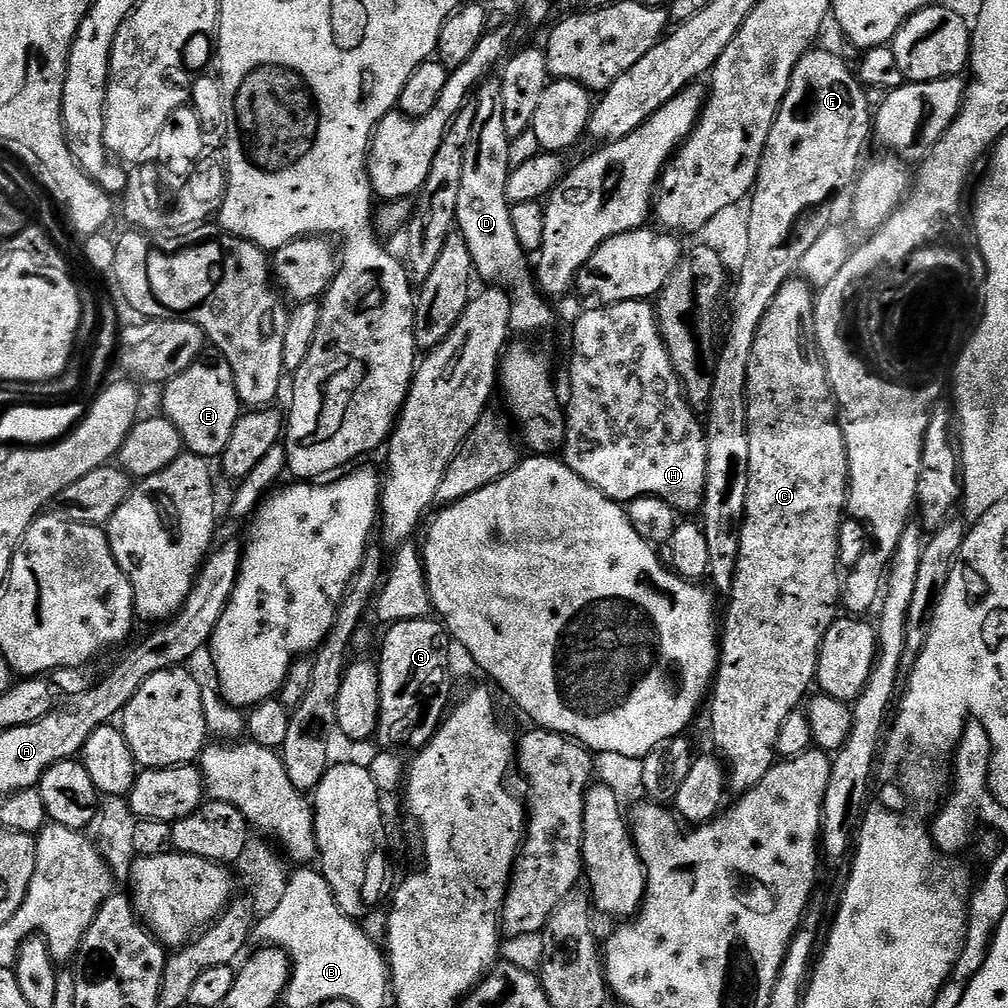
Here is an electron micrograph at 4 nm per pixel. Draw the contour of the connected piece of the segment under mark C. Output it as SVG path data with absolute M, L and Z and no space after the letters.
M789 278L778 290L777 296L770 302L768 309L765 312L765 316L762 318L760 325L758 326L757 336L754 338L753 353L750 354L749 370L748 370L748 386L747 386L747 402L748 402L748 440L749 440L749 464L748 464L748 488L745 491L745 504L742 519L738 524L738 539L739 548L737 550L737 562L736 572L733 574L733 586L730 595L727 597L728 600L728 613L722 616L722 634L724 630L724 637L722 635L718 640L718 667L716 669L716 675L714 677L714 687L710 692L710 704L712 700L712 740L716 743L715 751L719 753L721 757L726 761L726 776L730 781L730 788L736 791L736 794L743 794L749 792L749 790L758 782L762 782L762 778L770 769L772 769L774 761L777 759L776 742L778 740L779 731L782 730L784 723L791 721L794 714L792 711L801 704L802 701L809 695L808 687L813 687L816 679L816 663L818 662L818 654L820 653L820 643L822 638L826 634L826 630L832 624L832 621L837 619L838 612L836 612L836 604L838 608L838 601L842 596L842 584L838 579L836 580L836 555L840 552L840 544L836 541L836 535L840 532L840 515L843 517L846 512L846 501L848 499L848 455L844 449L844 435L840 430L840 421L838 419L838 409L835 400L832 399L832 387L828 385L828 379L826 378L826 370L824 369L824 363L820 357L820 351L816 349L816 338L812 334L812 327L814 326L814 306L816 305L814 299L813 289L810 287L807 280L803 278Z

